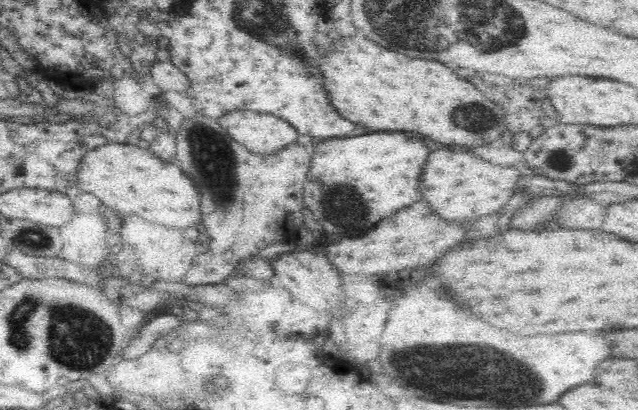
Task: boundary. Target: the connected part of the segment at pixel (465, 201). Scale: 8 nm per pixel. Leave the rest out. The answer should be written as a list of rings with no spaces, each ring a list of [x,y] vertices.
[[[438,150],[426,166],[422,196],[430,200],[430,204],[446,218],[474,221],[480,216],[498,212],[516,194],[518,182],[525,171],[520,167],[493,164],[470,152]]]

